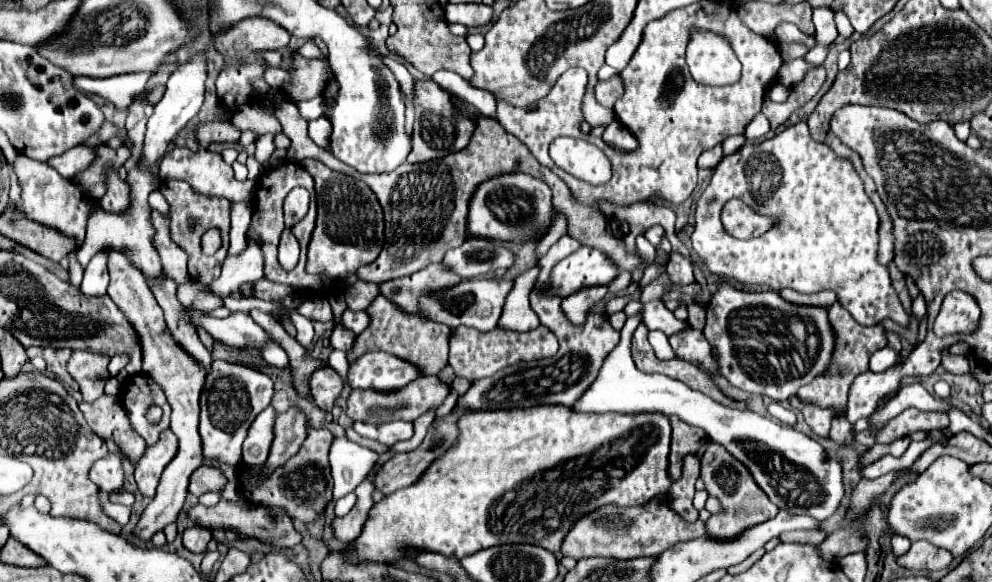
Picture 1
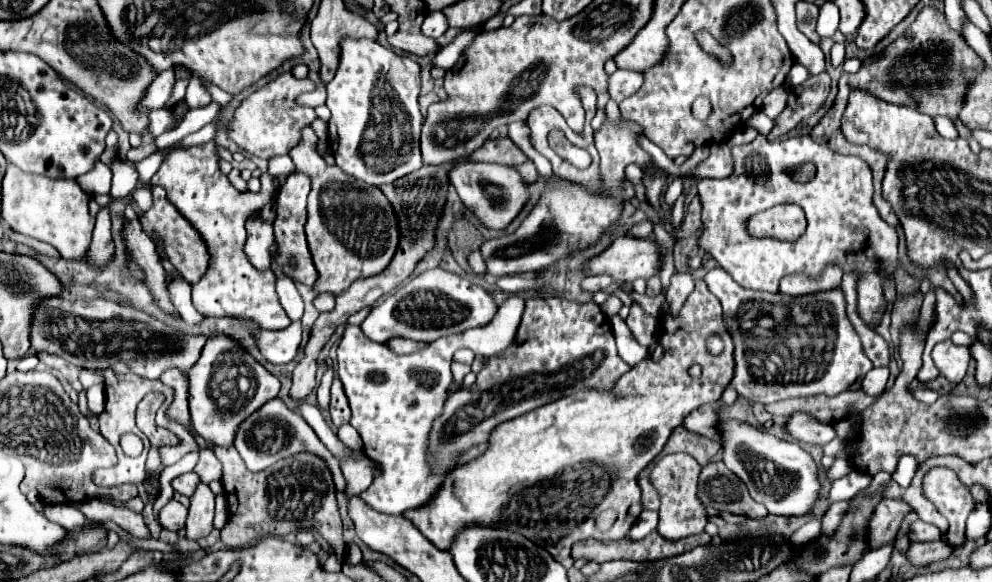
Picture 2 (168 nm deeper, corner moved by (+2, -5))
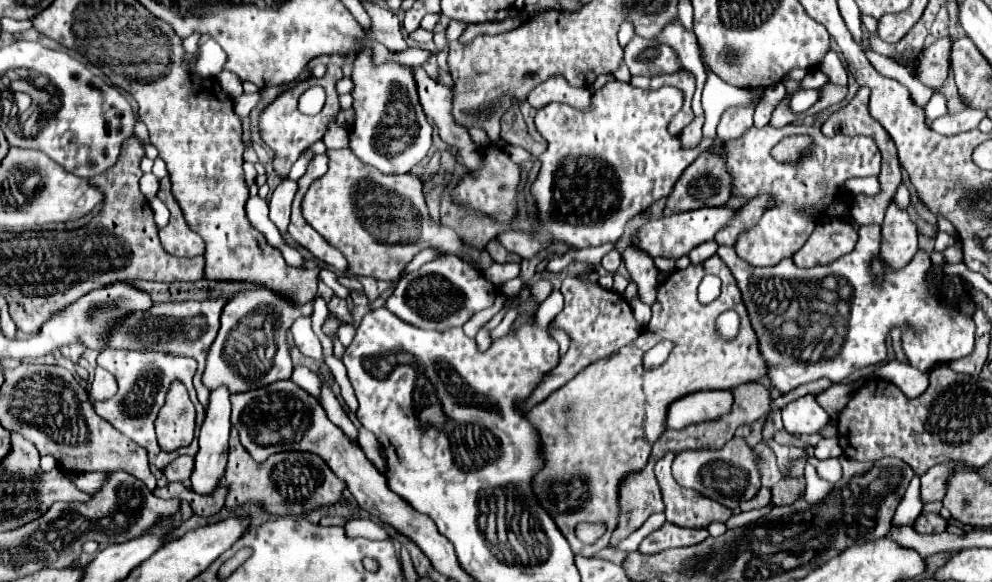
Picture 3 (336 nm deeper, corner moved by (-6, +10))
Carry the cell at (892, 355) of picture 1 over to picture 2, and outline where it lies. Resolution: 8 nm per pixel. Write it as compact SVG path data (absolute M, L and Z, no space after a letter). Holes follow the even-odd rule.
M872 368L862 380L862 392L868 396L880 396L888 382L888 368Z

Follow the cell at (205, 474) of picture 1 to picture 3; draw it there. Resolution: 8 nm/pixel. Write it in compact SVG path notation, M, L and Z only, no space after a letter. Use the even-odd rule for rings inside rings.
M182 455L164 469L164 475L168 477L168 481L186 481L190 479L192 471L194 471L194 457Z

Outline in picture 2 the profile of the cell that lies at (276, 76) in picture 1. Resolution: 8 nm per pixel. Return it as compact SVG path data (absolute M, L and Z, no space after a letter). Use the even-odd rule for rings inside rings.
M318 78L318 82L316 82L316 90L310 92L310 94L302 94L302 96L298 98L298 102L300 102L300 104L306 104L306 106L312 106L312 108L316 108L316 106L320 106L320 104L326 102L326 86L322 86L320 78Z

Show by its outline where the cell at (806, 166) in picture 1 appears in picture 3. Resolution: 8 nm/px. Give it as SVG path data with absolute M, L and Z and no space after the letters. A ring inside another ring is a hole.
M766 125L764 129L750 127L742 137L728 141L728 157L726 171L732 177L730 191L734 197L754 199L758 195L772 195L774 205L764 211L762 219L742 231L734 243L734 251L738 257L748 261L754 267L770 267L780 263L786 257L792 257L816 229L818 219L828 213L830 217L848 215L848 205L844 203L842 191L844 183L852 177L880 175L880 151L870 137L846 137L834 135L826 137L818 127L806 125L786 125L782 129L774 129ZM790 135L810 135L814 139L812 153L802 159L798 165L782 165L774 161L770 155L772 147Z

